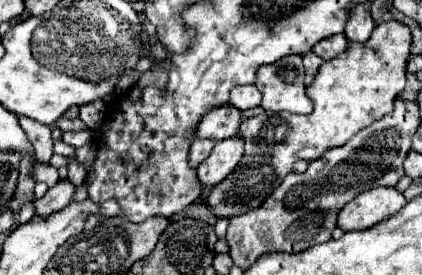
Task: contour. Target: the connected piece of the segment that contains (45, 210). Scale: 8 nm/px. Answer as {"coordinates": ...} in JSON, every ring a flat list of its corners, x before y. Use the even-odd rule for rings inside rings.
{"coordinates":[[60,180,56,186,52,186,40,200,34,200,34,212,40,218,48,218,50,214,66,208,74,196,74,186,68,180]]}

